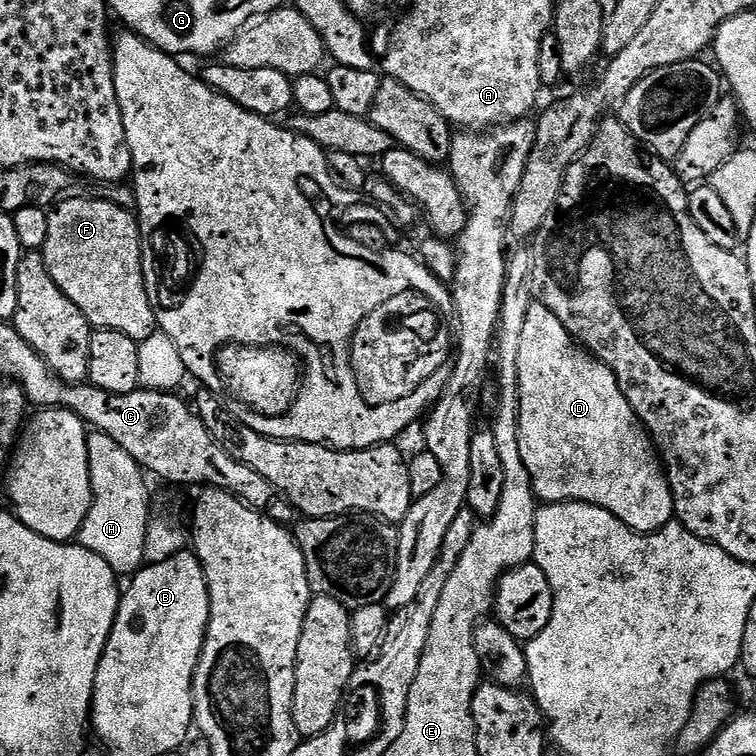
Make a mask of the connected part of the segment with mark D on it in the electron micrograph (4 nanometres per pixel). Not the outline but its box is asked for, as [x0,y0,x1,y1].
[514,302,674,534]

